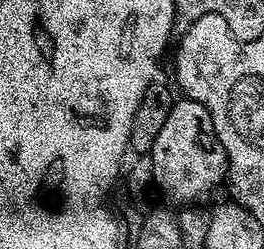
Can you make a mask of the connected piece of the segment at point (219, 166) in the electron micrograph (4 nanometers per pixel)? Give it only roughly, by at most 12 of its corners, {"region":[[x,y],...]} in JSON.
{"region":[[175,100],[148,156],[153,184],[197,202],[228,173],[212,115]]}

